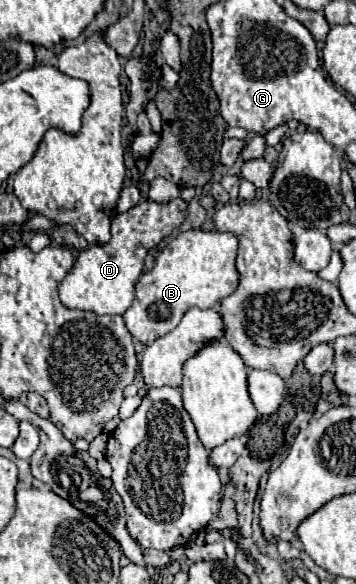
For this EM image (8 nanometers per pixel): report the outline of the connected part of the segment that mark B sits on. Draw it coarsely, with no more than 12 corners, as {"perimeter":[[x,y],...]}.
{"perimeter":[[188,230],[156,256],[124,312],[152,344],[238,286],[238,240]]}

